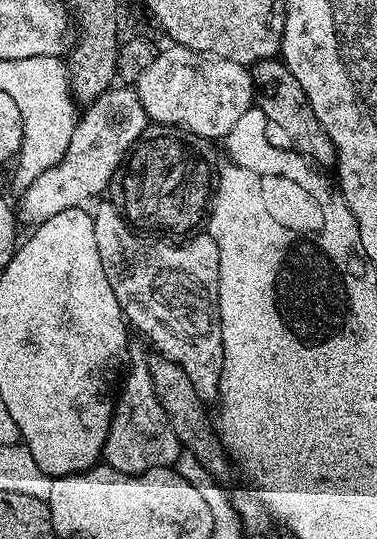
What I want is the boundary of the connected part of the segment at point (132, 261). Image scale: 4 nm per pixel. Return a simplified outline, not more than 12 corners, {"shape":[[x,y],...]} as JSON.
{"shape":[[118,204],[92,212],[121,314],[216,400],[217,242],[145,247]]}

